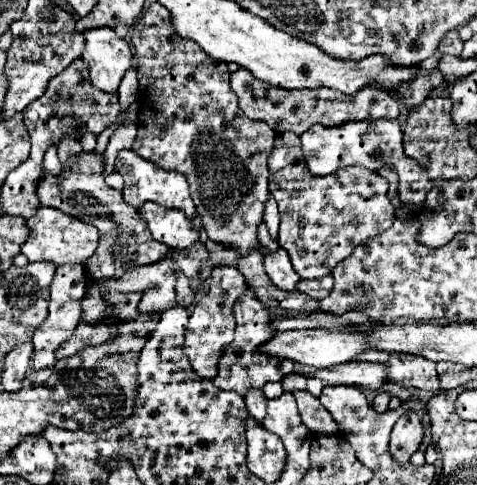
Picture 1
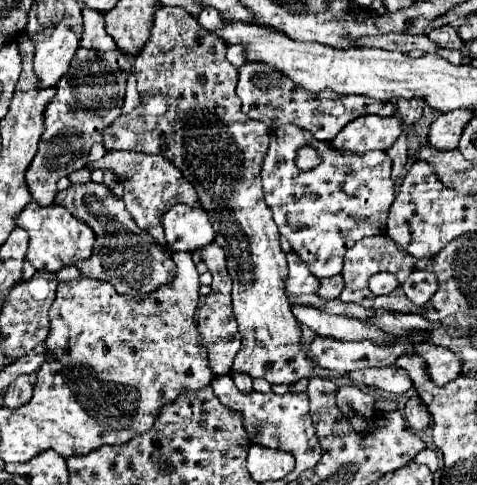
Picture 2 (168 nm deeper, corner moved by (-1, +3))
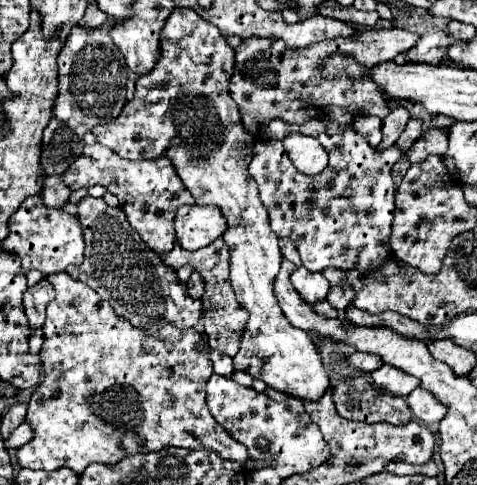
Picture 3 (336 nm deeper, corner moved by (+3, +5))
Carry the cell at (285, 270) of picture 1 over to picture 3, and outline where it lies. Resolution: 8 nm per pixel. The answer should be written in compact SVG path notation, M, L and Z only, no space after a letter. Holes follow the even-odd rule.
M304 266L292 272L292 284L298 290L298 294L308 302L308 304L316 304L326 300L328 290L330 290L330 282L322 276L322 272L310 272Z

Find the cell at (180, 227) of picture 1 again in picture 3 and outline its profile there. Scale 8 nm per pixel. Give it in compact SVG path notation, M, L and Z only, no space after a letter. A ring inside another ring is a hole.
M182 206L174 224L178 242L186 250L200 250L228 230L228 222L218 206Z

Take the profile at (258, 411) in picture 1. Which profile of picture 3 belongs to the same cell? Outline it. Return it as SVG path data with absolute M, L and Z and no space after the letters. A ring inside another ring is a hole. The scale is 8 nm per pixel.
M208 350L208 354L210 354L210 360L212 360L212 364L214 364L214 372L216 372L216 374L232 376L234 366L232 366L232 358L230 358L230 356L226 356L226 354L222 354L222 352L216 352L216 350Z

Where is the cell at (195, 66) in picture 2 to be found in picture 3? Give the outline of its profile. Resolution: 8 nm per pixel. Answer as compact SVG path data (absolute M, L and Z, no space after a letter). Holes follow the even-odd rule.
M176 8L162 30L162 54L158 64L150 74L138 78L134 98L124 106L122 114L108 124L96 126L92 134L96 136L96 142L126 160L168 156L176 174L196 198L196 204L214 204L224 212L230 224L230 232L226 232L224 242L230 248L231 286L234 290L252 290L238 292L238 302L250 312L250 318L242 336L240 352L234 356L234 368L266 382L270 388L280 390L288 396L314 402L320 400L328 390L330 374L322 366L322 356L318 354L312 336L306 330L294 328L290 322L286 322L286 316L282 316L278 300L272 292L274 278L280 270L282 254L278 248L278 236L274 236L270 228L266 208L260 200L254 178L248 174L248 164L254 150L254 136L250 136L250 132L242 128L238 108L228 92L228 80L232 70L234 50L228 46L220 30L190 8Z

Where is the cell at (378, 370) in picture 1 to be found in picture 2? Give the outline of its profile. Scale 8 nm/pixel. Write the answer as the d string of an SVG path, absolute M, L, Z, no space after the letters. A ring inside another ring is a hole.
M392 364L386 368L380 368L380 390L392 392L392 394L404 394L410 390L412 380L406 374L406 370L400 370L400 366Z

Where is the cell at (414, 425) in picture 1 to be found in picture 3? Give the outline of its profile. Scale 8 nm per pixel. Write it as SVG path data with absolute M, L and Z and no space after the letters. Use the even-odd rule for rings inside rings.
M416 388L408 396L408 406L410 406L414 418L420 424L426 424L426 426L440 422L446 416L446 410L448 410L436 396L430 396L430 392L424 390L424 388Z

